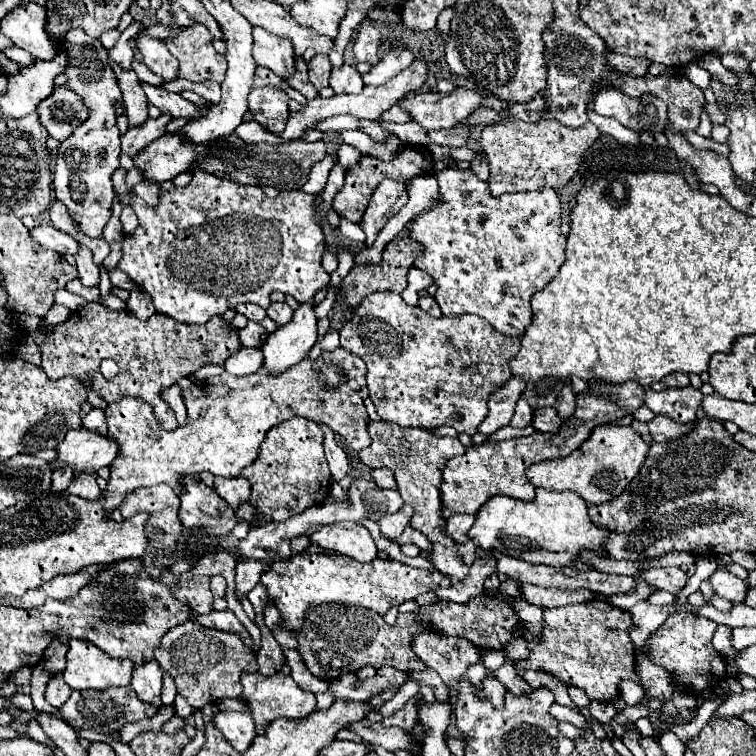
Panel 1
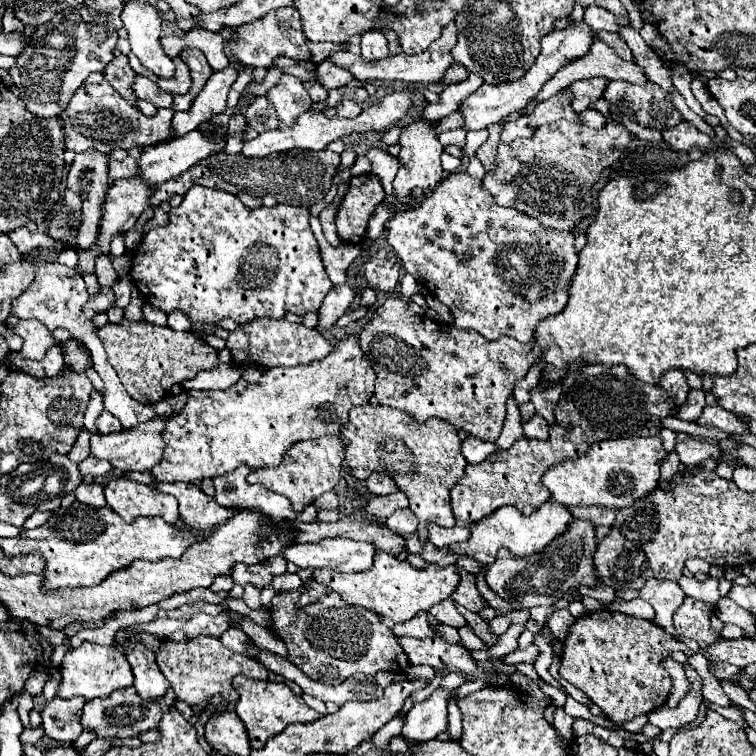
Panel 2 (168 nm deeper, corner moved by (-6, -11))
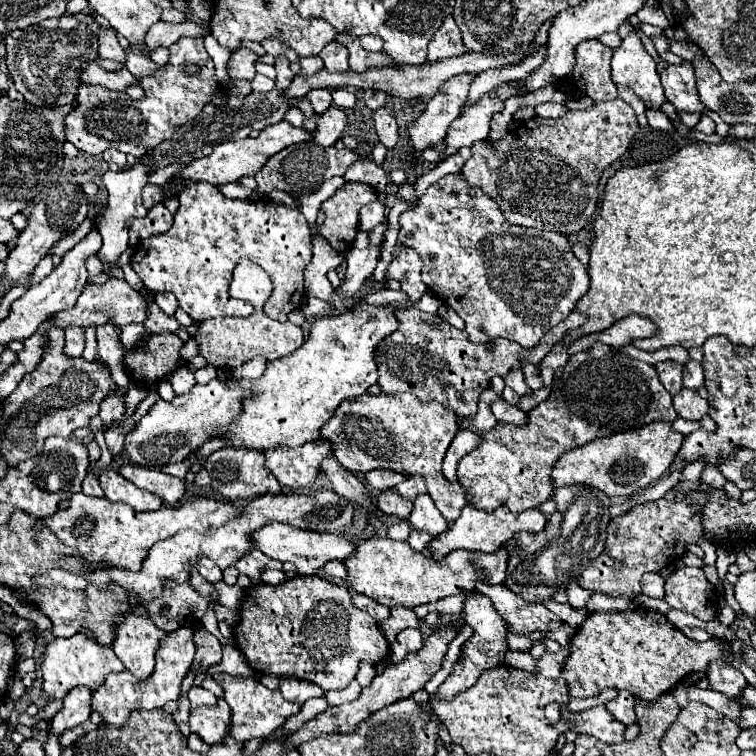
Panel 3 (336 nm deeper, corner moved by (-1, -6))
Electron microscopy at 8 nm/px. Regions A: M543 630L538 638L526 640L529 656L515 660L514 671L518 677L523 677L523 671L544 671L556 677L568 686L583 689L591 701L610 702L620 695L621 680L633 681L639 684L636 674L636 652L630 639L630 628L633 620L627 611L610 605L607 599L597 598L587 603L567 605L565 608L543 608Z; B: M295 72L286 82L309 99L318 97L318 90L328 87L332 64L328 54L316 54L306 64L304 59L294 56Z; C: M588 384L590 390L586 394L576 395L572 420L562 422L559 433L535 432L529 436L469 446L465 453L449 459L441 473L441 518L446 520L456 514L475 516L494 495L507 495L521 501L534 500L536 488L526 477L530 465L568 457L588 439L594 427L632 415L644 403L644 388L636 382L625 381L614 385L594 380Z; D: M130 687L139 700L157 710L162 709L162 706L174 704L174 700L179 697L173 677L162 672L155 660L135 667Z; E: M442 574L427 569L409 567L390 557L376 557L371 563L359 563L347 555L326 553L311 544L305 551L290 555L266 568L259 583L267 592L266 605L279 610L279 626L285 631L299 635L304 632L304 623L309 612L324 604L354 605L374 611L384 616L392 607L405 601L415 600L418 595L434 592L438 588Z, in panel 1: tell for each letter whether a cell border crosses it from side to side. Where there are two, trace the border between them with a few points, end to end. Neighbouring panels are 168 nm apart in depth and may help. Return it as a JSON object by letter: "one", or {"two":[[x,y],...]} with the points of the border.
{"A":"one","B":{"two":[[308,64],[308,80],[317,90]]},"C":"one","D":{"two":[[162,672],[160,698],[163,705]]},"E":"one"}

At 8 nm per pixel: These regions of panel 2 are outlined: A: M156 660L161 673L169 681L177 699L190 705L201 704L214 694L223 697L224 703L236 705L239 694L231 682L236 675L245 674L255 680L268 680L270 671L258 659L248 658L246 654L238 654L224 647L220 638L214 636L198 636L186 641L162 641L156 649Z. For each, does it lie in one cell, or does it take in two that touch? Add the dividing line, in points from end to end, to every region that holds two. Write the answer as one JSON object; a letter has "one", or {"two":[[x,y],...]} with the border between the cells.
{"A":"one"}

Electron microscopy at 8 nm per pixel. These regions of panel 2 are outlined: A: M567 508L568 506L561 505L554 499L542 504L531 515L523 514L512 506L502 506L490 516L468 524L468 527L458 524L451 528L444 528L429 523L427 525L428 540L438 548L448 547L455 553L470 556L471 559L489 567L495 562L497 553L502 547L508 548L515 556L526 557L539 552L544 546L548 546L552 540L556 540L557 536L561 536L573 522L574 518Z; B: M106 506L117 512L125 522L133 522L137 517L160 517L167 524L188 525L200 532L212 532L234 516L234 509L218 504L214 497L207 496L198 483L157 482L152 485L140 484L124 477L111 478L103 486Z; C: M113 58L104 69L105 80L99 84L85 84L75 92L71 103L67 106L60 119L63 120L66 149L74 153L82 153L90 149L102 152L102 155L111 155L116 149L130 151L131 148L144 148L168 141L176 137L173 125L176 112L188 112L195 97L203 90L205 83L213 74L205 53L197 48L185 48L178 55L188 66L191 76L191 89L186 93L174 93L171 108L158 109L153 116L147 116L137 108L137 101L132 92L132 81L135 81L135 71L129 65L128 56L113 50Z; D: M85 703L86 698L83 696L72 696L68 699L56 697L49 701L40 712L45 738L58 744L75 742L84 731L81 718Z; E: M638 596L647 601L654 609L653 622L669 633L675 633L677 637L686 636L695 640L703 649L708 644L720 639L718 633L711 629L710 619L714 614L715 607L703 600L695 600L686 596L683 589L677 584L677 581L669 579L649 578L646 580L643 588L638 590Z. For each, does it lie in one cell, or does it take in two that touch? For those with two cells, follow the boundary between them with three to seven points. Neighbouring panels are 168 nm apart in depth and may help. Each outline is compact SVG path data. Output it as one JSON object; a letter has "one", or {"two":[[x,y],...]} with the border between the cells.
{"A":{"two":[[468,527],[469,535],[467,538],[464,541],[452,544],[449,548]]},"B":{"two":[[151,486],[175,498],[181,523]]},"C":{"two":[[104,81],[107,81],[125,99],[135,105]]},"D":"one","E":{"two":[[685,595],[672,614],[675,632]]}}

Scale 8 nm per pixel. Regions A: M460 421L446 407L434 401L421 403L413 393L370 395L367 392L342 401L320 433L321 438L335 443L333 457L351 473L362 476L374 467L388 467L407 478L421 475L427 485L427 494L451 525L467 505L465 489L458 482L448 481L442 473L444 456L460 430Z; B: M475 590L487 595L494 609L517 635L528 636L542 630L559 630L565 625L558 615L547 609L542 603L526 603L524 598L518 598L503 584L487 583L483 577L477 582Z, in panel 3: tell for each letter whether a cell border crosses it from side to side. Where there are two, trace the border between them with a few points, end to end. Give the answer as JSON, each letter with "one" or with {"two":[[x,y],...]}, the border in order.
{"A":"one","B":"one"}

